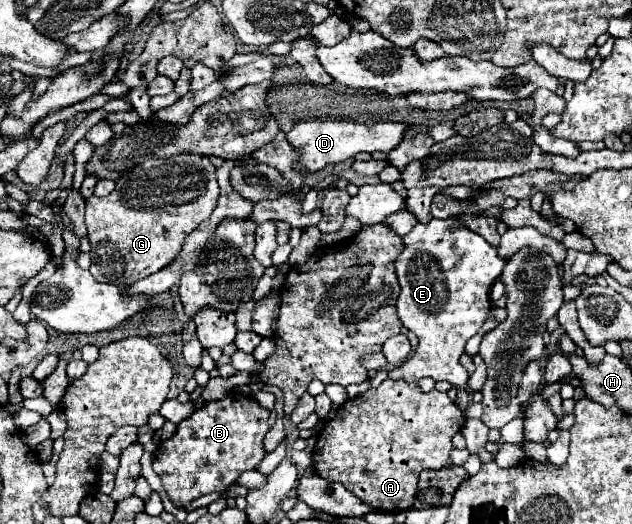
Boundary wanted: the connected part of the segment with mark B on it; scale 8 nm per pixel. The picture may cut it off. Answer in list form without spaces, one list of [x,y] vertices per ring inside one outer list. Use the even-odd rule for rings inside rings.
[[[230,392],[222,400],[196,408],[186,420],[182,420],[176,434],[160,442],[152,462],[172,504],[176,508],[186,508],[192,500],[204,494],[224,492],[228,486],[236,484],[242,472],[258,468],[268,454],[264,450],[268,416],[268,410],[264,410],[254,396]]]

